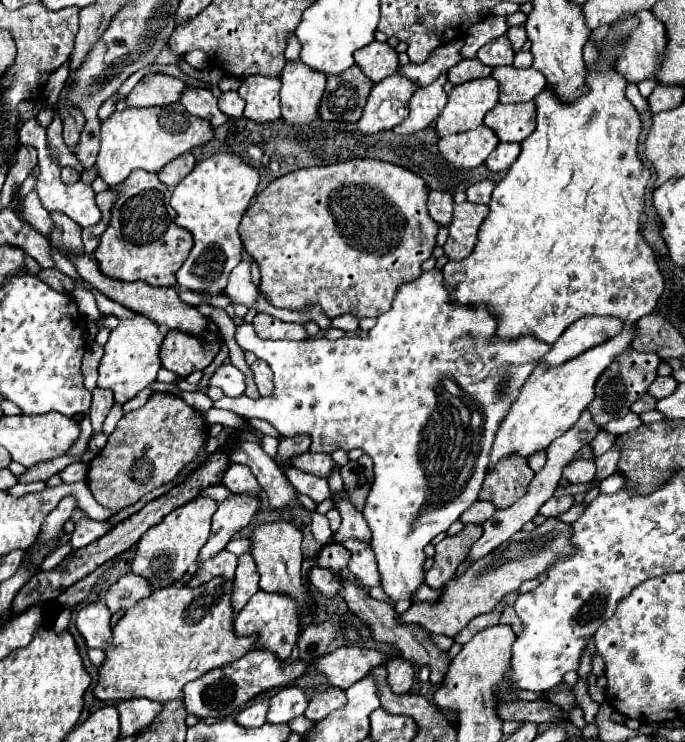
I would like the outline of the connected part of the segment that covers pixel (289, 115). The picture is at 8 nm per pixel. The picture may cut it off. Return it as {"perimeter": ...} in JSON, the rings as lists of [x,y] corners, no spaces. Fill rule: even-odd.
{"perimeter":[[[301,60],[287,62],[279,74],[281,114],[289,124],[307,124],[317,118],[319,100],[325,88],[325,74],[307,68]]]}

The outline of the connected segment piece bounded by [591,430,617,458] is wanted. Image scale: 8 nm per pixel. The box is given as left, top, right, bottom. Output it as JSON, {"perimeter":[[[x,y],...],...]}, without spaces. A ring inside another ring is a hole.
{"perimeter":[[[601,430],[601,432],[599,432],[595,438],[593,438],[593,442],[591,442],[595,456],[599,458],[603,452],[607,452],[607,450],[609,450],[609,448],[615,444],[615,440],[617,440],[617,434],[611,434],[611,432]]]}

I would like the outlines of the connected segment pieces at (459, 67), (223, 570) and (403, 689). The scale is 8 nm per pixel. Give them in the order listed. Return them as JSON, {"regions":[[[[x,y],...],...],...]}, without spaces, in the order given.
{"regions":[[[[473,58],[473,60],[461,60],[459,64],[455,64],[447,76],[449,76],[449,82],[453,86],[459,86],[459,84],[469,82],[469,80],[491,76],[491,70],[493,70],[491,66],[485,66],[477,58]]],[[[227,550],[219,552],[219,556],[199,564],[197,572],[195,572],[195,578],[187,582],[187,586],[199,586],[199,584],[205,584],[205,580],[211,580],[213,576],[223,576],[223,578],[233,578],[235,576],[235,568],[237,568],[237,562],[239,558]]],[[[397,656],[386,664],[388,676],[387,681],[391,690],[397,695],[407,694],[413,686],[413,666],[404,660],[401,656]]]]}

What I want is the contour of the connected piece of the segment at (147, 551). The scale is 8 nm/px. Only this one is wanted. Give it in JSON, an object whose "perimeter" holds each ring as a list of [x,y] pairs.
{"perimeter":[[[199,496],[193,502],[167,514],[159,524],[151,526],[139,540],[139,550],[131,560],[131,570],[139,576],[145,576],[153,584],[153,588],[171,586],[173,582],[177,582],[185,572],[193,570],[195,556],[209,538],[211,518],[215,510],[217,502],[213,498]]]}

